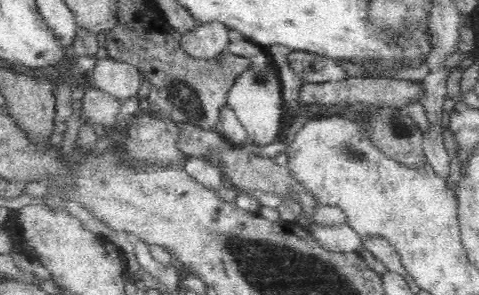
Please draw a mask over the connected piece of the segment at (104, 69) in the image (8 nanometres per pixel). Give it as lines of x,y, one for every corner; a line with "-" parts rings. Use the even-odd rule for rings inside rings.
114,58
99,59
89,74
94,87
124,103
138,96
143,78
137,67

